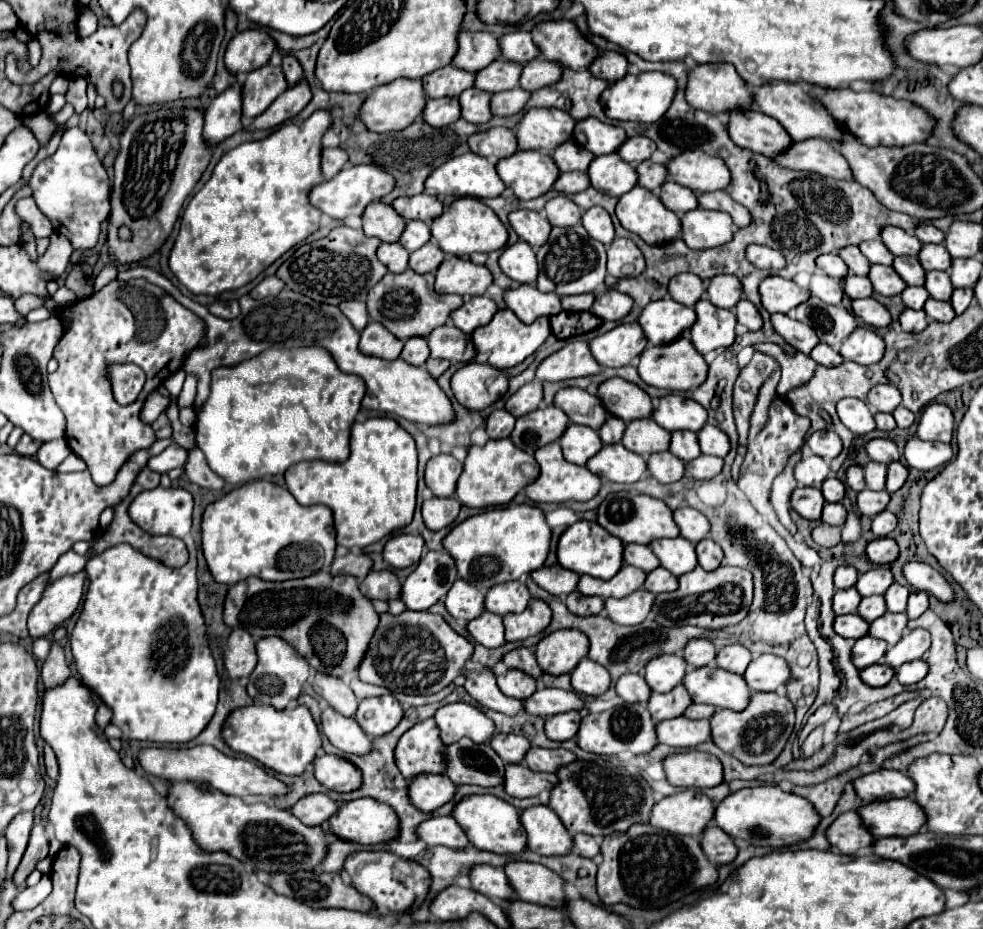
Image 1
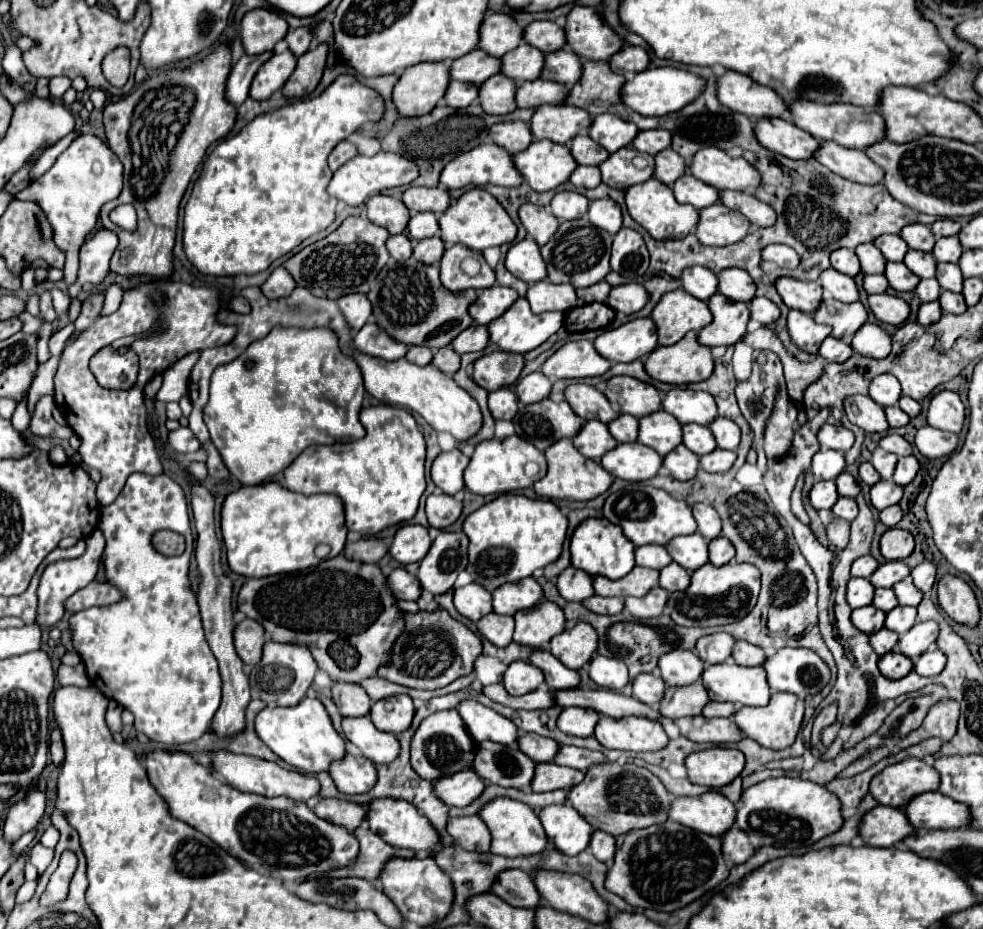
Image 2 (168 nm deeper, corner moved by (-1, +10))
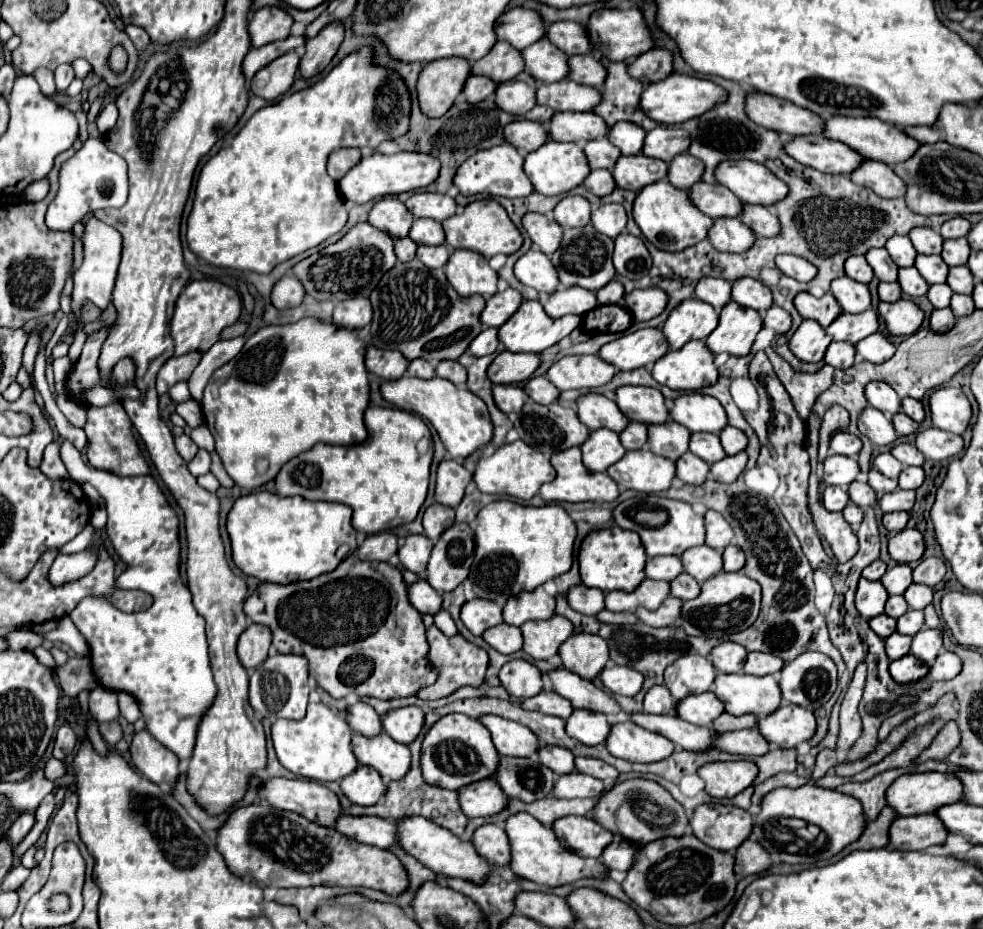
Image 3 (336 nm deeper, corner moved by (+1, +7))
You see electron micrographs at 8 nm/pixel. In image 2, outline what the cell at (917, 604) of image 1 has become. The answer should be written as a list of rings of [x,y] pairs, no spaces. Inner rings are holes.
[[[922,562],[922,564],[918,564],[918,566],[912,570],[910,576],[914,578],[914,584],[916,584],[922,592],[928,592],[928,590],[934,586],[934,582],[936,582],[936,564],[934,564],[934,562]]]

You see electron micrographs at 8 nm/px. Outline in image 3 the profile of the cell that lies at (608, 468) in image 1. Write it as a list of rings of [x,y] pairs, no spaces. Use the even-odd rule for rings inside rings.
[[[648,449],[628,451],[618,463],[608,467],[608,475],[620,489],[658,493],[670,487],[676,465],[674,461],[654,455]]]

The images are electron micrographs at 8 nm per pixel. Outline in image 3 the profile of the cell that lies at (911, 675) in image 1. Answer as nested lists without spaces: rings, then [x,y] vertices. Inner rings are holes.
[[[942,651],[942,653],[936,657],[934,665],[930,667],[928,677],[932,677],[932,681],[946,681],[946,679],[956,677],[956,673],[960,673],[960,667],[962,667],[962,665],[960,665],[960,659],[958,659],[954,653]]]

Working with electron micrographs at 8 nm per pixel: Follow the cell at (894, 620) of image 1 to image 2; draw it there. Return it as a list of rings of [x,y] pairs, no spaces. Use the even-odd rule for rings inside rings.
[[[896,606],[886,614],[886,626],[900,636],[906,634],[916,624],[916,608],[912,606]]]

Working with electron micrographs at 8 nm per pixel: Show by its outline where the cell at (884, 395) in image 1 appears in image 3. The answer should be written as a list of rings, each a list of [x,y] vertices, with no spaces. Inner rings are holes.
[[[870,381],[866,385],[866,399],[872,407],[880,409],[888,419],[900,411],[900,397],[884,381]]]

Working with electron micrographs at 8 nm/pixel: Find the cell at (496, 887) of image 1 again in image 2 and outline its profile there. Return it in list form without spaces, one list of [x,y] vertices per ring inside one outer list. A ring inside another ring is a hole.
[[[506,870],[500,874],[498,882],[492,890],[504,902],[516,908],[530,908],[536,910],[542,904],[542,896],[536,890],[532,878],[522,870]]]

